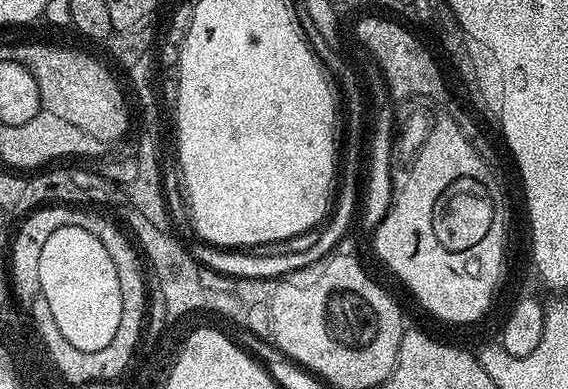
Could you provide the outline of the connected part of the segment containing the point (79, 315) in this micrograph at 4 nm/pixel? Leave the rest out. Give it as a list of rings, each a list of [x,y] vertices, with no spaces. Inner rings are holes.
[[[58,227],[58,231],[54,231],[54,235],[50,235],[50,239],[46,239],[46,243],[42,247],[42,255],[38,255],[38,279],[36,285],[40,293],[44,296],[44,301],[48,304],[46,307],[47,316],[56,324],[58,331],[62,331],[66,335],[66,340],[71,345],[80,345],[80,349],[84,351],[102,351],[102,347],[106,347],[110,343],[110,339],[114,339],[114,331],[118,331],[118,319],[122,319],[122,291],[118,291],[118,271],[114,267],[114,259],[110,259],[110,251],[106,251],[106,247],[102,247],[102,243],[92,230],[83,229],[82,227]]]

